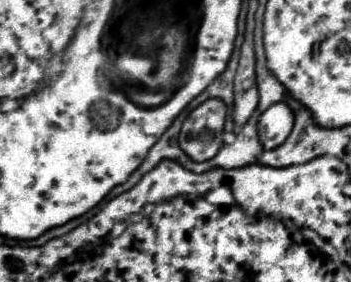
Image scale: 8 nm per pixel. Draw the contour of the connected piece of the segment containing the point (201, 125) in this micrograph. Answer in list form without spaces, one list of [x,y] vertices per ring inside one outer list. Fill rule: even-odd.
[[[211,98],[199,104],[185,118],[179,134],[179,146],[193,162],[211,160],[223,146],[225,112],[227,108],[223,100]]]

